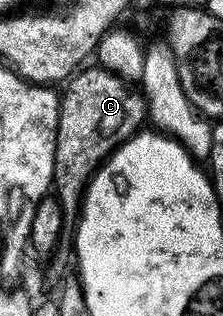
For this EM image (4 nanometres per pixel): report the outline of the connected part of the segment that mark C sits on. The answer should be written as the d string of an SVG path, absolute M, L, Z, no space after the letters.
M89 65L78 69L64 83L65 91L62 89L59 94L61 107L57 121L52 189L61 206L65 225L69 228L76 227L81 216L81 202L93 173L147 122L145 95L140 89L107 72L102 66Z

